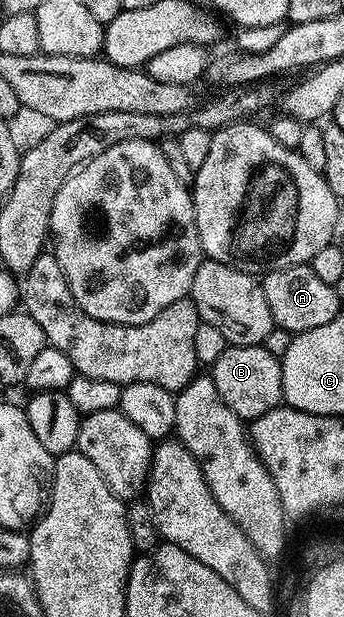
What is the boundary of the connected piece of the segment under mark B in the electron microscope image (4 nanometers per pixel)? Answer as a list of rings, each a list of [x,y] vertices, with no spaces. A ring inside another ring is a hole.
[[[259,344],[255,346],[226,346],[223,354],[211,365],[211,375],[219,398],[235,410],[240,420],[252,422],[278,407],[283,400],[281,362]]]

